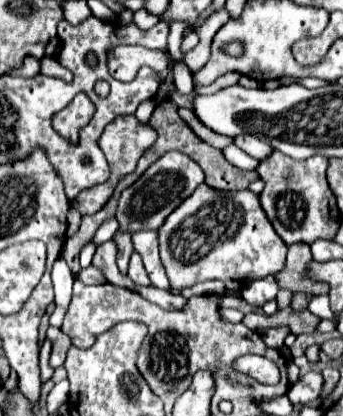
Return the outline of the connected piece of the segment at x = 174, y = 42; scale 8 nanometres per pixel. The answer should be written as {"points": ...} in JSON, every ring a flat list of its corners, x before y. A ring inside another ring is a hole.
{"points":[[172,23,172,25,170,25,170,33,168,35,168,52,174,62,180,62,184,59,184,54,180,49,184,29,186,29,186,25,184,25,184,23]]}

